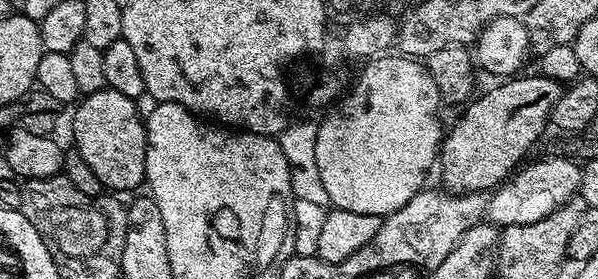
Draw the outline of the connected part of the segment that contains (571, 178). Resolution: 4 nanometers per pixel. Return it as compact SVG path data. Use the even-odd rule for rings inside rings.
M543 158L540 162L530 162L516 169L488 197L485 218L490 225L502 228L517 224L537 224L537 220L549 216L570 198L578 195L581 184L581 166L578 161L575 163L567 158Z

